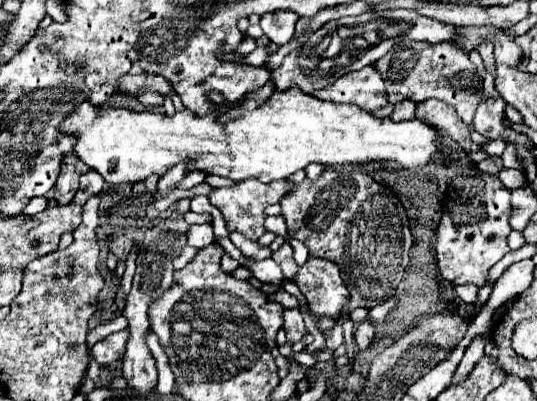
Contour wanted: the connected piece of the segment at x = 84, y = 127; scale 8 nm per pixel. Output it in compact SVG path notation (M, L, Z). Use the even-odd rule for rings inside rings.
M295 86L285 92L275 90L267 102L227 122L219 122L219 118L229 110L239 108L239 102L223 102L219 92L211 92L209 100L217 110L203 116L187 108L173 116L167 116L165 112L101 108L85 100L61 122L61 130L63 134L77 138L73 154L113 186L135 184L147 180L151 174L161 178L167 168L185 160L191 160L187 166L189 172L203 170L205 174L223 176L235 182L253 176L267 184L283 180L311 162L335 166L395 160L405 168L419 168L439 154L435 130L421 120L391 122L389 118L375 118L351 104L317 100Z

